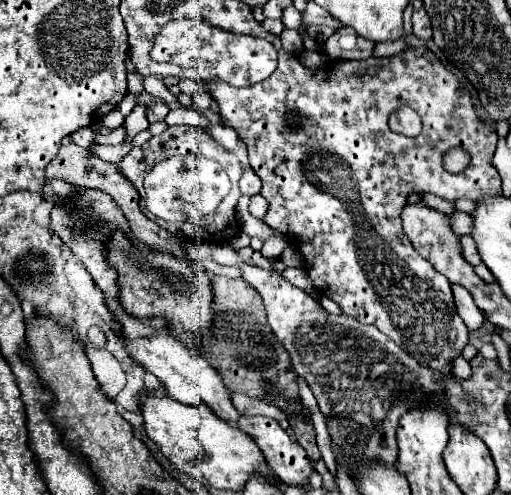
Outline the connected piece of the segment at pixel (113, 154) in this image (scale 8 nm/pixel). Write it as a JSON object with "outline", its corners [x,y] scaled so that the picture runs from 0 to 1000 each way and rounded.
{"outline":[[[229,291],[229,295],[186,295],[186,299],[182,299],[182,307],[186,307],[186,315],[213,323],[217,331],[233,331],[233,327],[241,323],[241,315],[249,315],[249,311],[252,311],[252,303],[256,303],[256,299],[260,299],[256,291]]]}

